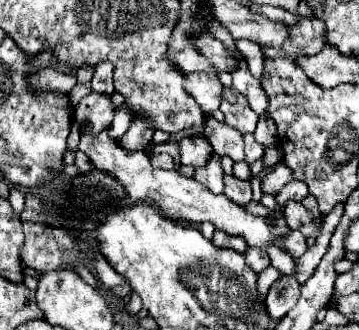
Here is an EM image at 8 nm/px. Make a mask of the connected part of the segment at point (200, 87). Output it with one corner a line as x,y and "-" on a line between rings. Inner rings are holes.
193,72
185,76
183,88
195,102
201,106
205,114
213,114
221,104
221,82
213,72

